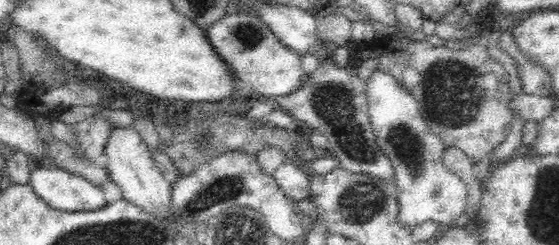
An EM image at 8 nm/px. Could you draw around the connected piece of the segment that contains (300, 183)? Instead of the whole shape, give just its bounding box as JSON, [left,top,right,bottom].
[274,160,310,201]

